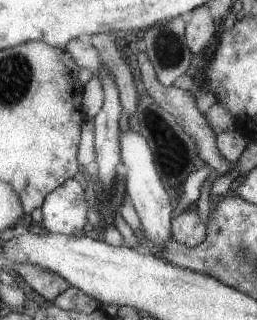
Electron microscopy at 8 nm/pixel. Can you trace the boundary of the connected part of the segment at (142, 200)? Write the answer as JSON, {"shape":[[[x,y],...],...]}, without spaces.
{"shape":[[[132,128],[129,131],[121,131],[121,157],[123,165],[127,167],[125,176],[127,197],[140,217],[143,233],[150,242],[164,246],[167,240],[173,240],[171,213],[174,208],[171,206],[171,198],[163,188],[159,171],[153,165],[155,161],[151,155],[151,147],[147,145],[145,137]]]}

